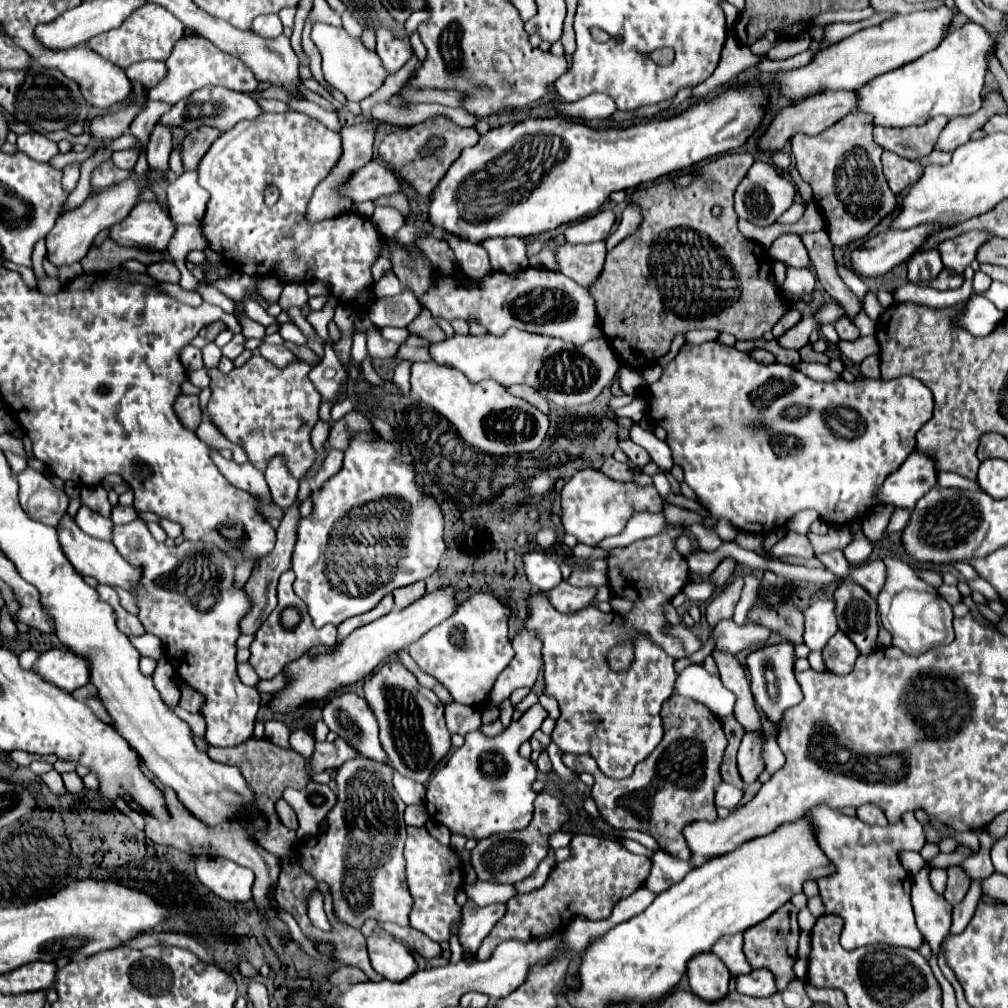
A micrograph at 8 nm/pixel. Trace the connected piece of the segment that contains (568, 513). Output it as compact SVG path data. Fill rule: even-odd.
M580 470L562 490L562 526L566 534L576 536L578 542L598 544L608 536L620 534L634 512L660 512L662 504L654 486L638 488L632 482L612 482L604 478L600 470Z

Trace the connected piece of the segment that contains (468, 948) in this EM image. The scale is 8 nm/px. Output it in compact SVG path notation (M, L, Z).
M472 900L462 906L462 922L458 938L460 946L466 954L476 954L482 940L494 928L494 924L504 916L506 904L492 904L486 908L478 908Z

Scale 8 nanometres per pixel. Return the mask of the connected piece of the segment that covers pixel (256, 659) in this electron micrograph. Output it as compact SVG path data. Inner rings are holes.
M292 570L284 572L280 576L278 582L278 606L274 608L274 612L268 616L268 620L260 626L260 630L254 636L254 642L250 644L250 666L256 670L256 674L262 680L274 678L278 672L282 672L290 662L298 660L300 656L304 656L310 648L318 646L318 644L328 644L332 646L336 642L336 628L334 626L326 626L326 628L314 628L312 618L304 606L304 602L300 602L300 598L296 598L294 590L292 590Z

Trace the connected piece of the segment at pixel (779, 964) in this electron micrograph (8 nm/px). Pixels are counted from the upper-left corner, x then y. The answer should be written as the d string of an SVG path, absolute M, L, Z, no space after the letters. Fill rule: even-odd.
M788 902L776 914L772 914L772 918L768 918L768 922L760 922L760 926L752 926L752 930L744 932L744 954L746 954L752 970L768 968L774 974L778 990L784 990L788 986L788 982L794 978L792 966L796 962L796 948L798 948L798 934L800 934L796 914L798 914L798 910L794 908L792 902Z

